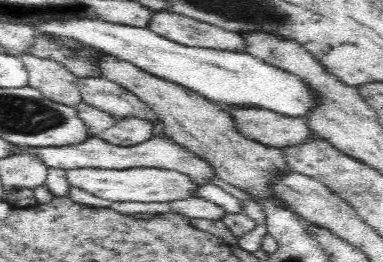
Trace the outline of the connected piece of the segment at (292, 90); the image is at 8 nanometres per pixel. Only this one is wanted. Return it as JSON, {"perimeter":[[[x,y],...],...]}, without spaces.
{"perimeter":[[[102,19],[48,20],[33,25],[37,32],[73,38],[139,67],[147,73],[172,81],[204,98],[227,106],[257,106],[289,117],[306,117],[316,106],[314,91],[298,75],[273,67],[245,52],[189,47],[161,35],[148,27],[107,23]]]}

